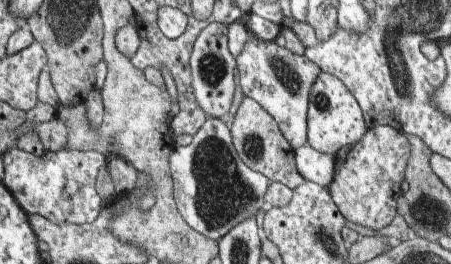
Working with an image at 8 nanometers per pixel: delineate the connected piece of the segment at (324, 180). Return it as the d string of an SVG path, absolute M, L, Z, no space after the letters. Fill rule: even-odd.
M308 142L295 149L294 155L301 176L327 189L334 178L335 157L315 150Z

